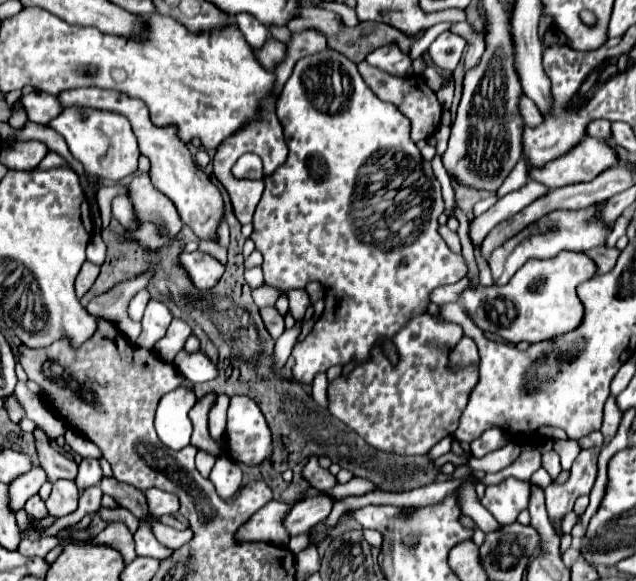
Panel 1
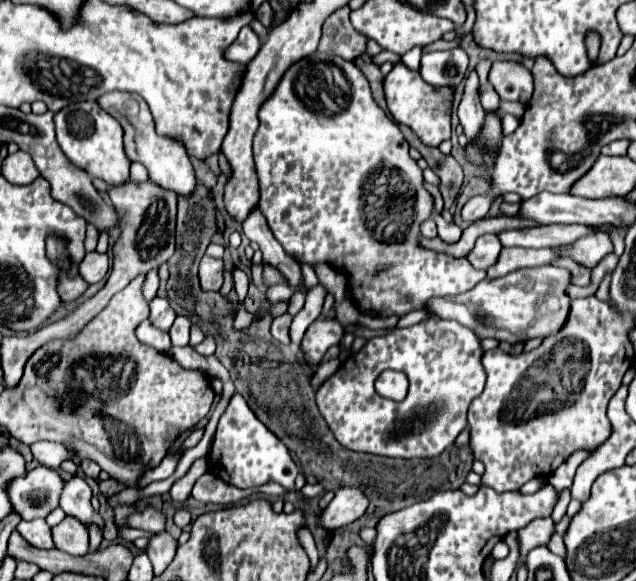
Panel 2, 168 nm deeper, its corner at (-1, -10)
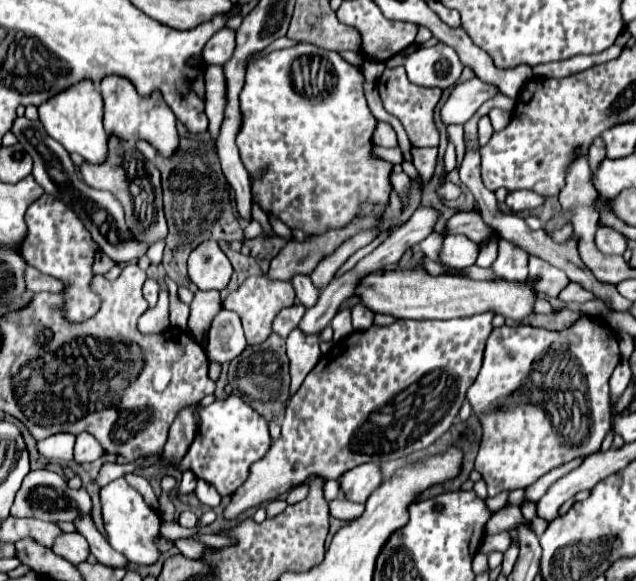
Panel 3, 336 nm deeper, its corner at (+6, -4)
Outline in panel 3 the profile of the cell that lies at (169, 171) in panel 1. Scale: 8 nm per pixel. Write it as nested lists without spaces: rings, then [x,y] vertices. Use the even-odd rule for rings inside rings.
[[[115,74],[105,76],[99,82],[99,86],[101,86],[103,102],[105,102],[103,124],[105,124],[107,134],[119,134],[119,138],[127,138],[127,140],[143,138],[151,142],[155,150],[161,154],[171,154],[171,150],[175,150],[175,146],[179,144],[179,136],[175,128],[175,114],[165,104],[159,90],[153,90],[149,96],[139,96],[135,86],[127,78],[115,76]]]

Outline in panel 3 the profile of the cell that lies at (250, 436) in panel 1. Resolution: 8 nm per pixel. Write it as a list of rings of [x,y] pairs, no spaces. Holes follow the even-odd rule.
[[[231,394],[227,400],[215,400],[211,406],[199,410],[199,428],[185,456],[181,462],[165,464],[175,466],[179,472],[191,470],[197,478],[213,484],[221,496],[231,496],[247,480],[249,466],[263,458],[267,446],[271,446],[271,436],[265,426],[265,418]]]

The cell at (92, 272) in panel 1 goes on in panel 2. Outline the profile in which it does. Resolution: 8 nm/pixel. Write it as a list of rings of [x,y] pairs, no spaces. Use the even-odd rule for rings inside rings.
[[[76,276],[74,280],[62,278],[58,290],[60,290],[60,296],[62,296],[64,302],[74,302],[76,298],[80,298],[80,296],[86,292],[88,286],[90,286],[90,284],[88,284],[82,276]]]

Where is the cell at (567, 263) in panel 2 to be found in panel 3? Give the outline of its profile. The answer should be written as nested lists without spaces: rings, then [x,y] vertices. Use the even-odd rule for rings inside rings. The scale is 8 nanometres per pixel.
[[[529,258],[529,282],[535,292],[545,292],[555,298],[569,284],[569,278],[563,274],[563,270],[555,270],[555,266],[549,262]]]

